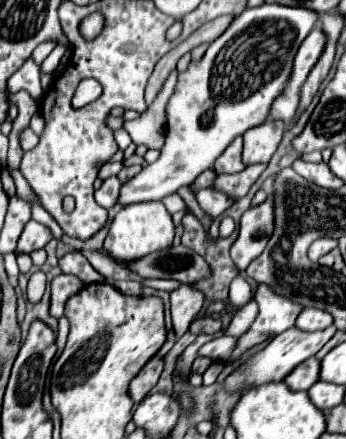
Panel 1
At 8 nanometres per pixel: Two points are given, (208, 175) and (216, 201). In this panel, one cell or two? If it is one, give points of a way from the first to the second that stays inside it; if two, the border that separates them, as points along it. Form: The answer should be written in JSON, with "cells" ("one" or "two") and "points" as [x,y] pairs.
{"cells":"two","points":[[194,195],[197,194],[197,190],[201,190],[201,188],[211,188],[214,186]]}

